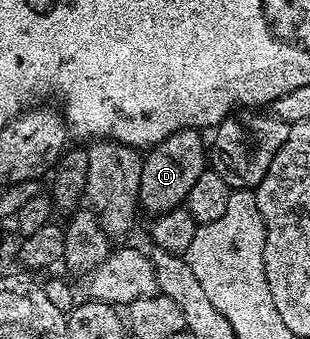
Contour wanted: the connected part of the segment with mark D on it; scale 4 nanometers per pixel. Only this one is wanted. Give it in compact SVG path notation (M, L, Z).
M197 129L181 130L158 146L149 147L143 157L143 172L140 175L138 205L150 216L166 214L169 210L179 209L185 203L188 192L192 192L192 184L208 169L208 146L202 143Z

